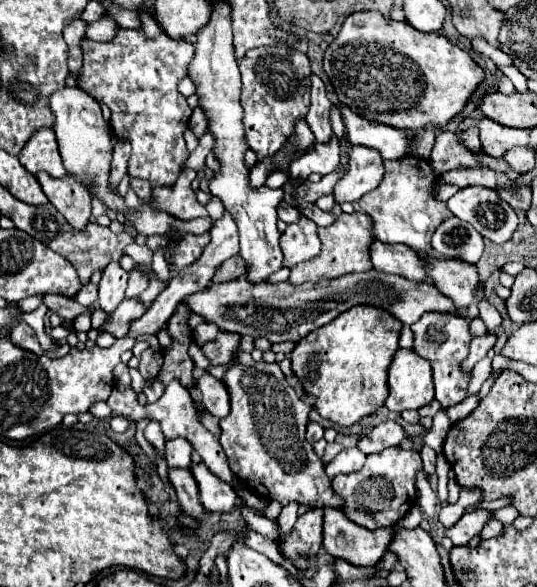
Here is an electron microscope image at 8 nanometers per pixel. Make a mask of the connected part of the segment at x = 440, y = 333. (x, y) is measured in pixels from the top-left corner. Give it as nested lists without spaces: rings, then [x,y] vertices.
[[[429,312],[423,314],[423,318],[419,318],[419,322],[411,324],[411,330],[415,334],[415,342],[413,342],[413,350],[429,360],[431,370],[433,370],[433,384],[435,384],[435,398],[441,402],[441,406],[455,406],[459,402],[465,400],[465,390],[467,390],[467,382],[469,382],[469,374],[461,372],[459,364],[461,360],[469,354],[469,342],[471,342],[471,334],[469,334],[469,322],[463,318],[455,318],[453,314],[437,314],[437,312]]]

